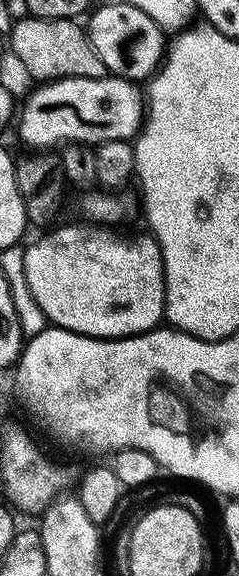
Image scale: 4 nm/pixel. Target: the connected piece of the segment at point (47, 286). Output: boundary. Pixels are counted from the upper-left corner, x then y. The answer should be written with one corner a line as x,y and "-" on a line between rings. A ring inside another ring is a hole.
61,224
25,248
26,283
38,307
55,328
83,337
119,339
152,332
165,320
168,300
159,241
151,235
123,237
108,227
79,224

